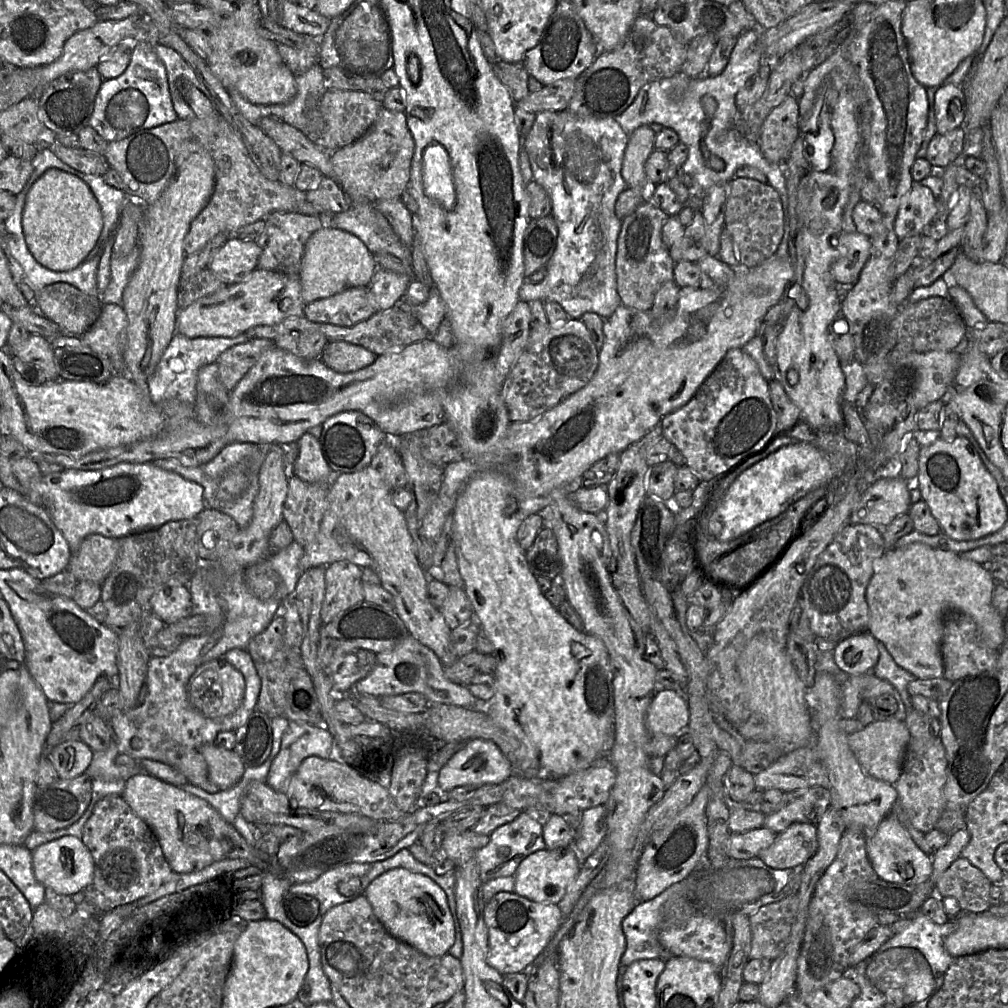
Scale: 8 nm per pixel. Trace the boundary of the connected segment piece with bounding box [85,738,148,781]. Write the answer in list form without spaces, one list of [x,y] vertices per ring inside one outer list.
[[[113,738],[107,749],[104,751],[93,752],[92,761],[85,773],[87,773],[91,780],[101,779],[105,781],[127,781],[134,775],[148,773],[141,767],[139,762],[135,767],[131,768],[118,766],[115,762],[118,754],[118,745]]]

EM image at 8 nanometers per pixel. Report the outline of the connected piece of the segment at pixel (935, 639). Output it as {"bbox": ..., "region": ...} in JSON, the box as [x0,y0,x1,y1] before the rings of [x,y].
{"bbox":[866,542,1005,679],"region":[[[920,542],[885,550],[884,554],[874,562],[873,575],[866,589],[866,601],[869,607],[867,632],[880,641],[894,661],[913,674],[916,679],[943,677],[941,641],[944,616],[947,611],[957,610],[971,617],[976,623],[981,639],[990,648],[1000,649],[1005,642],[1002,618],[992,604],[995,583],[985,565],[963,559],[952,551],[932,548]]]}

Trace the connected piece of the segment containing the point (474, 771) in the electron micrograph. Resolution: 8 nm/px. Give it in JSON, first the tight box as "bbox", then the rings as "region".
{"bbox":[438,738,513,793],"region":[[[476,738],[468,740],[440,769],[438,787],[448,793],[450,790],[466,785],[481,787],[487,784],[498,784],[513,774],[511,762],[504,756],[499,747],[492,741]]]}

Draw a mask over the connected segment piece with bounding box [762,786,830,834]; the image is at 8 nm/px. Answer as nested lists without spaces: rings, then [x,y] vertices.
[[[810,786],[784,792],[777,810],[766,815],[762,826],[778,834],[793,823],[816,825],[829,806],[829,791],[822,786]]]

